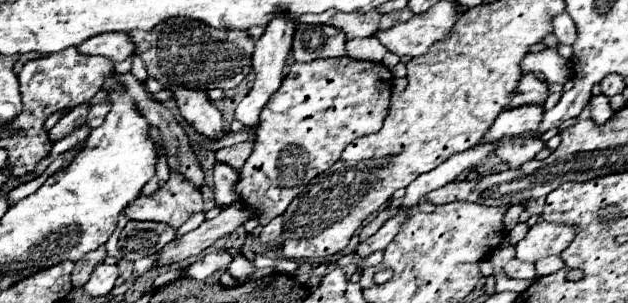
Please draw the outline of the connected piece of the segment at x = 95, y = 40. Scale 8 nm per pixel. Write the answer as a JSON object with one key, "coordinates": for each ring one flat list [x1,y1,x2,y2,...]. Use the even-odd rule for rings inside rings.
{"coordinates":[[105,33,105,35,93,35,85,43,77,47,81,55,103,55,111,61,119,63,133,55,133,41,127,33]]}

